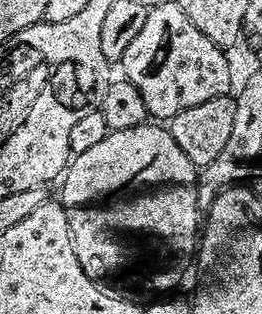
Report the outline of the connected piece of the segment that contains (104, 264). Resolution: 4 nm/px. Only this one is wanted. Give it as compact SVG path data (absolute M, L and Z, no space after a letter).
M144 124L108 132L105 140L100 140L94 148L74 155L61 178L61 201L67 211L73 252L85 276L111 288L124 286L139 294L151 294L147 296L163 296L174 291L171 289L182 280L187 262L189 266L196 253L201 233L197 168L177 148L170 129L162 130L159 126L162 125Z

